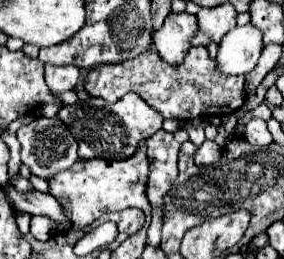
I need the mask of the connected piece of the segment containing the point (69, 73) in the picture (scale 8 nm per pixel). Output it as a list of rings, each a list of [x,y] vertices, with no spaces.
[[[45,65],[45,83],[53,93],[73,89],[77,79],[79,79],[79,69],[73,65],[63,65],[63,67]]]

